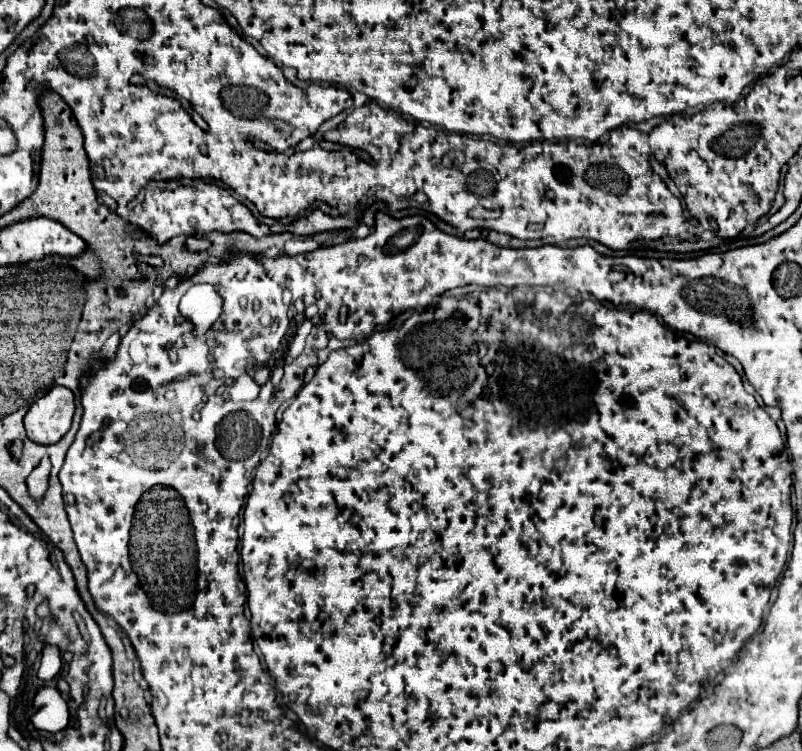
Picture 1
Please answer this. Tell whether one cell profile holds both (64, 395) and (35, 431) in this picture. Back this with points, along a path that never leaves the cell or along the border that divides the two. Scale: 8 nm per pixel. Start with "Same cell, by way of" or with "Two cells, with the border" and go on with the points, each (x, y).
Same cell, by way of (35, 422)

